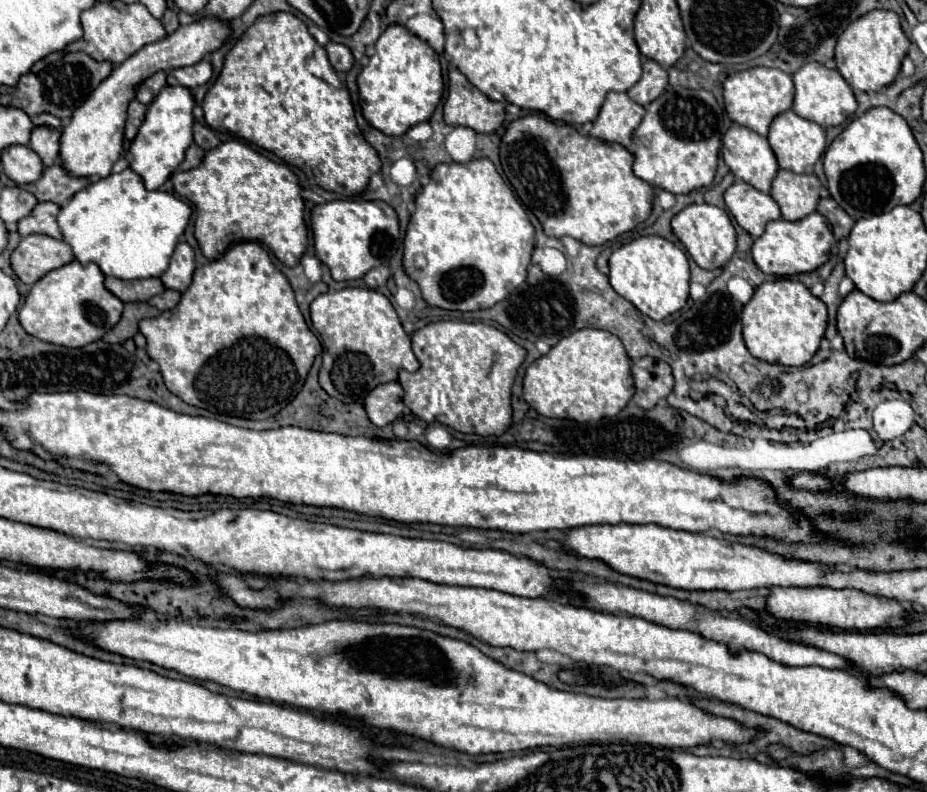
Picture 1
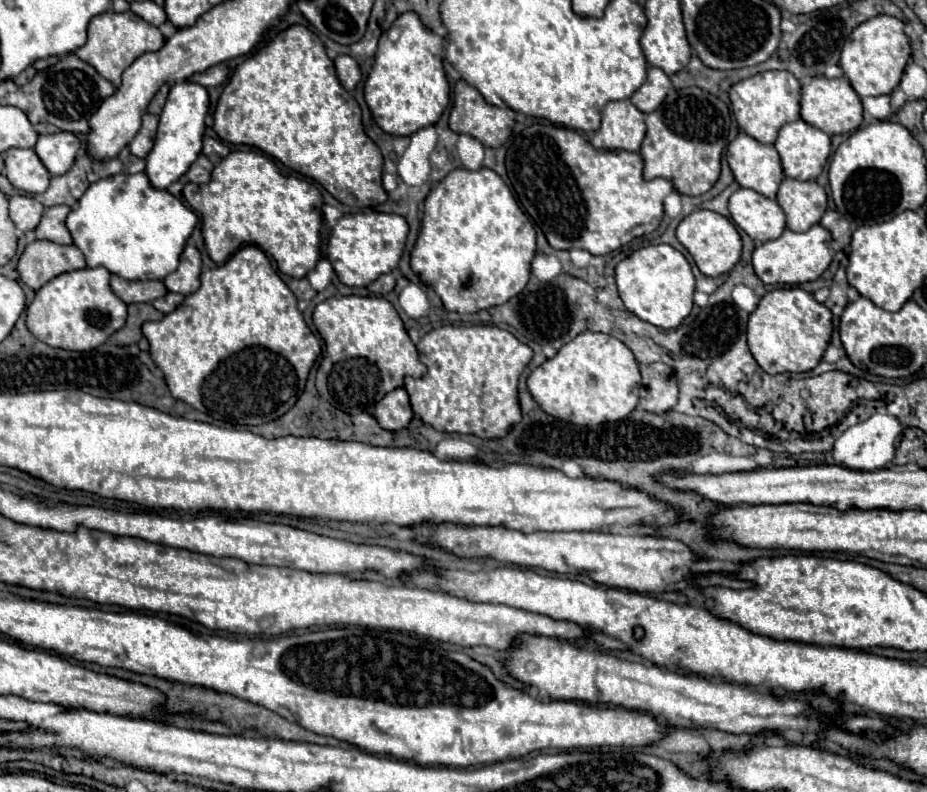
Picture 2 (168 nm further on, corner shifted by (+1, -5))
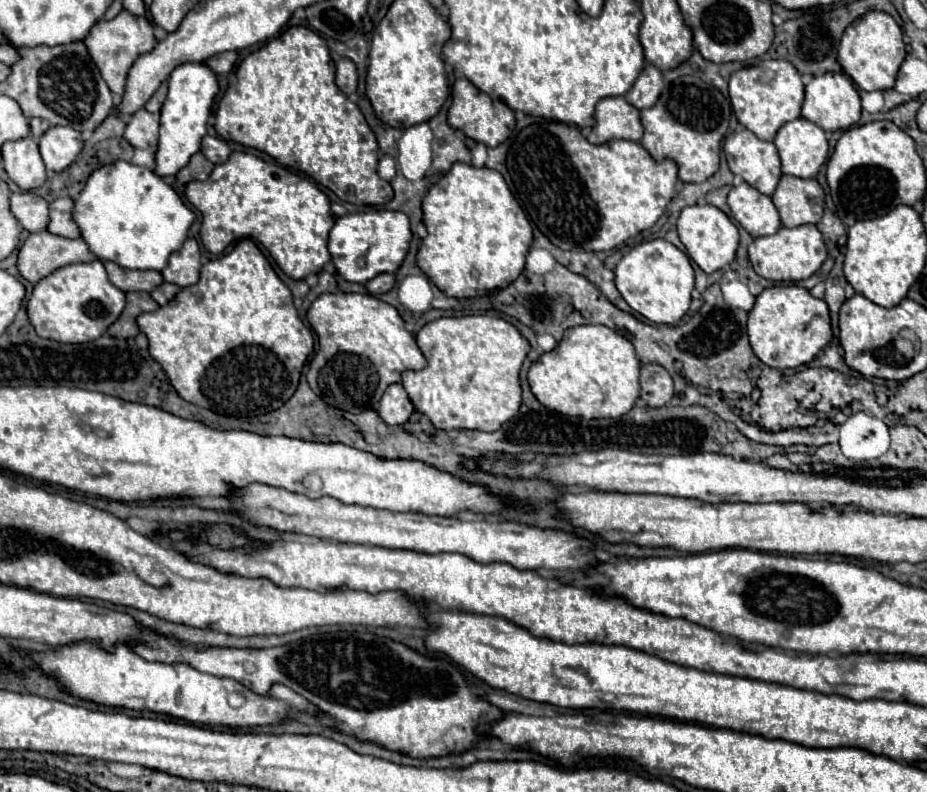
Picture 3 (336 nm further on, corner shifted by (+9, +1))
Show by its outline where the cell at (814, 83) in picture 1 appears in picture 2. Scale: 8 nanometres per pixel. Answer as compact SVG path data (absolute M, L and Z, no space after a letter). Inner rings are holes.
M814 76L802 84L800 118L830 136L854 132L862 122L862 102L846 78L832 78L830 80L826 76Z

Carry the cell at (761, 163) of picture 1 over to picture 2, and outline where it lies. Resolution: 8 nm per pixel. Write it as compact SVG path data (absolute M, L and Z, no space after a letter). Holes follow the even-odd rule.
M740 132L728 144L726 160L742 188L752 188L766 198L776 198L784 174L780 156L772 144L760 144L758 140Z

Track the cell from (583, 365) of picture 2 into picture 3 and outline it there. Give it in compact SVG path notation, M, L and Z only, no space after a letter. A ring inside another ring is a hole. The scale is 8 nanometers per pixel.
M608 326L568 328L558 346L542 354L528 372L534 396L550 410L580 418L618 418L626 414L640 396L640 360L634 346Z

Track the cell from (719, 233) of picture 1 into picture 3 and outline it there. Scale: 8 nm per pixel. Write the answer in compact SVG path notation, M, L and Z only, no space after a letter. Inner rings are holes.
M686 206L680 212L678 218L678 236L682 240L682 244L688 250L688 256L706 272L712 274L720 268L726 268L734 258L736 258L736 250L738 250L738 228L732 224L732 220L718 210L716 206Z

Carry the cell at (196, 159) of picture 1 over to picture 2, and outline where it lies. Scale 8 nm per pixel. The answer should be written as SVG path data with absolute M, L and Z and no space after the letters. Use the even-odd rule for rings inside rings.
M200 154L198 158L196 158L196 162L190 166L190 170L180 178L180 182L182 184L186 184L186 182L194 182L194 184L206 184L206 182L210 182L210 174L212 174L212 162L204 156L204 154Z

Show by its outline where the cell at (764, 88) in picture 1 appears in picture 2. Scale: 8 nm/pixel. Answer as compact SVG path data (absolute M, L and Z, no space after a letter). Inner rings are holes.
M764 72L734 84L728 92L740 130L762 144L772 144L786 122L800 118L800 82L790 72Z

